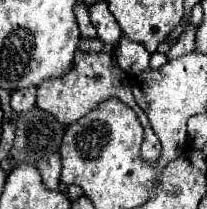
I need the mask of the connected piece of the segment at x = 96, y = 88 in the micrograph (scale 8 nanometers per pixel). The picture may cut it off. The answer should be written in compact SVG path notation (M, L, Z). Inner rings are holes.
M115 49L109 51L101 51L101 53L85 53L85 51L75 51L75 59L69 67L69 71L61 77L53 77L53 79L45 79L39 87L37 87L37 105L55 115L63 125L71 125L77 119L81 119L83 115L87 115L93 107L97 107L101 101L109 99L109 97L119 97L123 103L127 103L139 117L143 129L145 129L145 137L143 137L143 145L141 145L141 157L145 163L155 165L159 155L161 155L161 147L159 141L147 121L145 111L135 103L133 93L131 93L131 83L127 73L119 67L117 63L117 55Z

